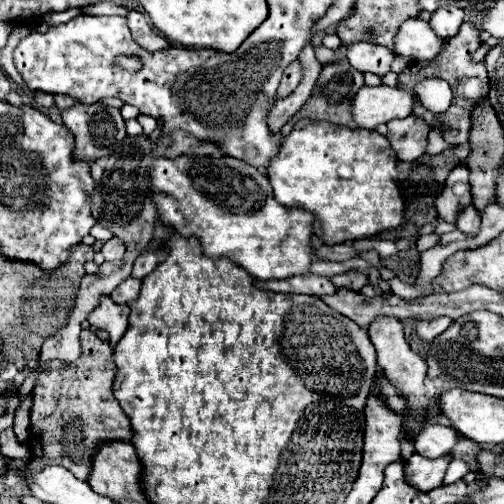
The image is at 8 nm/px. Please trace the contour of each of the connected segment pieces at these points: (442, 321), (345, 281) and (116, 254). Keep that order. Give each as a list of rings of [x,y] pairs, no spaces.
[[[440,316],[440,318],[430,320],[430,322],[422,320],[422,322],[418,322],[416,332],[418,332],[418,338],[420,338],[422,342],[432,342],[432,340],[434,340],[436,336],[440,336],[450,324],[452,324],[452,320],[446,318],[446,316]]]
[[[350,270],[350,272],[344,272],[344,274],[338,274],[332,278],[332,284],[336,288],[348,288],[348,290],[354,290],[354,292],[360,292],[362,286],[368,284],[368,278],[356,270]]]
[[[112,238],[112,240],[108,240],[108,242],[102,246],[102,254],[104,254],[104,258],[106,258],[108,262],[120,260],[120,258],[124,256],[124,252],[126,252],[126,248],[124,248],[124,242],[122,242],[120,238]]]

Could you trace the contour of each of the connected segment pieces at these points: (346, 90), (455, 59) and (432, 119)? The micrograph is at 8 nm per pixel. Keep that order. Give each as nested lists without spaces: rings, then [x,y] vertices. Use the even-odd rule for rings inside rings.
[[[338,60],[334,64],[328,64],[322,68],[320,76],[318,76],[318,82],[316,82],[316,88],[312,92],[312,96],[308,98],[308,104],[280,130],[282,136],[288,136],[294,122],[300,120],[300,118],[310,118],[310,120],[326,120],[326,122],[332,122],[332,124],[340,124],[340,126],[350,126],[350,128],[358,128],[354,118],[352,118],[352,100],[356,96],[356,92],[364,86],[364,76],[362,72],[356,72],[348,60]]]
[[[464,22],[464,24],[460,26],[460,32],[458,32],[454,38],[446,40],[440,56],[436,56],[436,58],[430,60],[430,62],[412,62],[412,64],[400,74],[398,86],[404,88],[404,90],[408,90],[408,92],[414,92],[414,86],[416,86],[420,80],[424,80],[424,78],[442,78],[442,80],[454,84],[456,80],[460,80],[460,78],[464,78],[464,76],[466,76],[466,78],[476,76],[476,78],[480,78],[482,82],[488,82],[488,74],[486,74],[484,62],[474,62],[474,60],[472,60],[472,56],[474,56],[474,52],[478,50],[480,44],[482,44],[482,42],[480,42],[480,28],[478,28],[474,22]]]
[[[460,98],[452,100],[452,106],[442,114],[432,114],[420,102],[414,104],[414,114],[424,118],[430,126],[440,126],[444,140],[450,146],[458,146],[458,144],[468,142],[470,128],[472,128],[472,110],[474,110],[474,104],[460,100]]]

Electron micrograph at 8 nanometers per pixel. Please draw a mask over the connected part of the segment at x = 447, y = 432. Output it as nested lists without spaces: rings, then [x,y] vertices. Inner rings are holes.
[[[428,424],[424,432],[420,432],[420,440],[416,440],[416,452],[424,458],[442,458],[454,450],[458,444],[458,432],[450,426]]]

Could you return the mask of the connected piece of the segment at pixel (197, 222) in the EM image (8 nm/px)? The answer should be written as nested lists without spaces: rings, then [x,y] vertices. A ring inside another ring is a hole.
[[[204,156],[200,160],[160,158],[150,170],[150,180],[160,220],[176,228],[176,232],[180,232],[182,236],[198,236],[204,254],[212,258],[228,256],[232,262],[238,262],[258,280],[284,280],[296,274],[310,274],[310,266],[314,262],[312,238],[316,216],[300,208],[286,208],[278,204],[274,200],[268,176],[260,170],[228,156]]]

